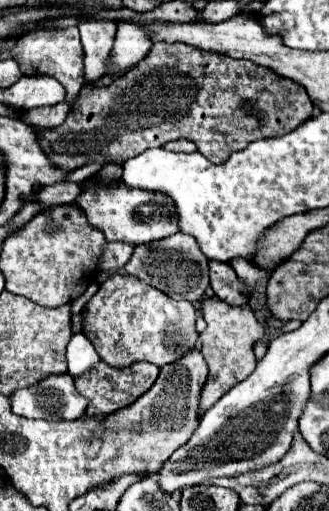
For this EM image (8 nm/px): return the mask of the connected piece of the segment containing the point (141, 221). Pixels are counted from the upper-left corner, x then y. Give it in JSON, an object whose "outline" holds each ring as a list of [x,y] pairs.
{"outline":[[[117,181],[117,185],[89,185],[89,189],[81,193],[77,203],[85,211],[89,225],[99,229],[107,241],[145,245],[175,235],[179,231],[177,211],[173,209],[173,201],[169,201],[169,197],[161,193],[131,189],[125,187],[121,181]]]}

